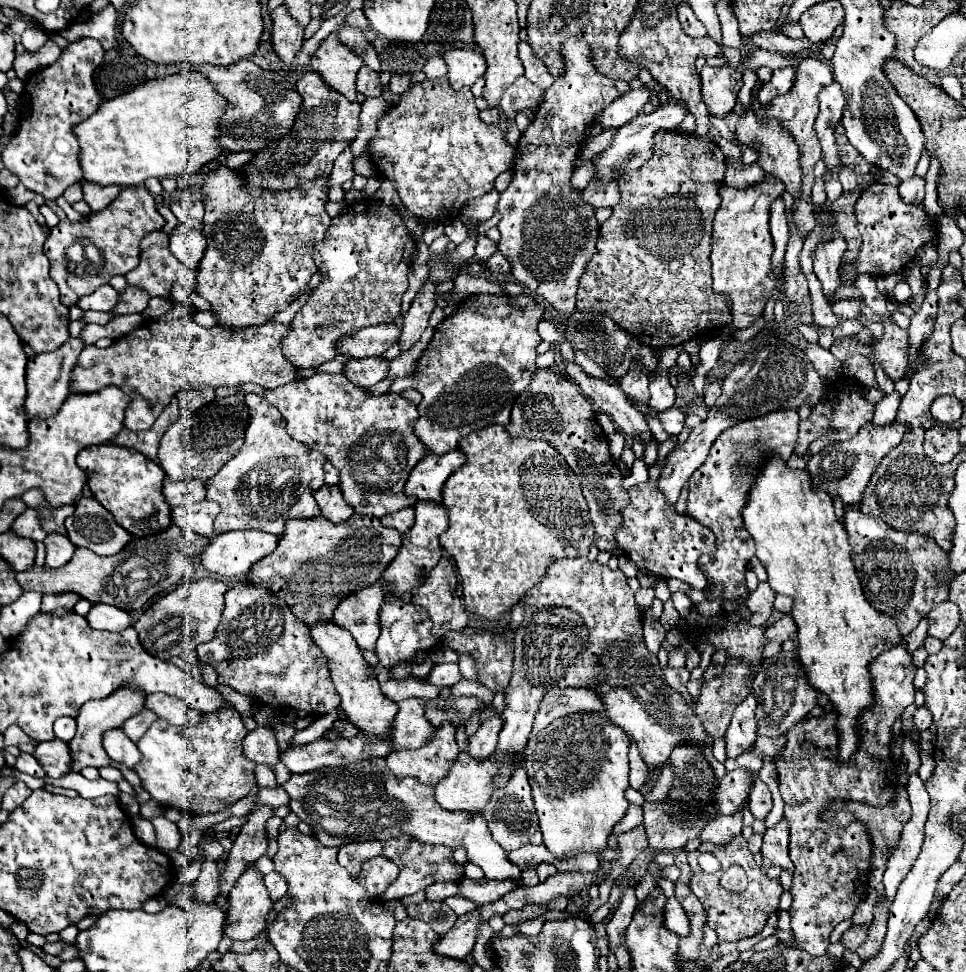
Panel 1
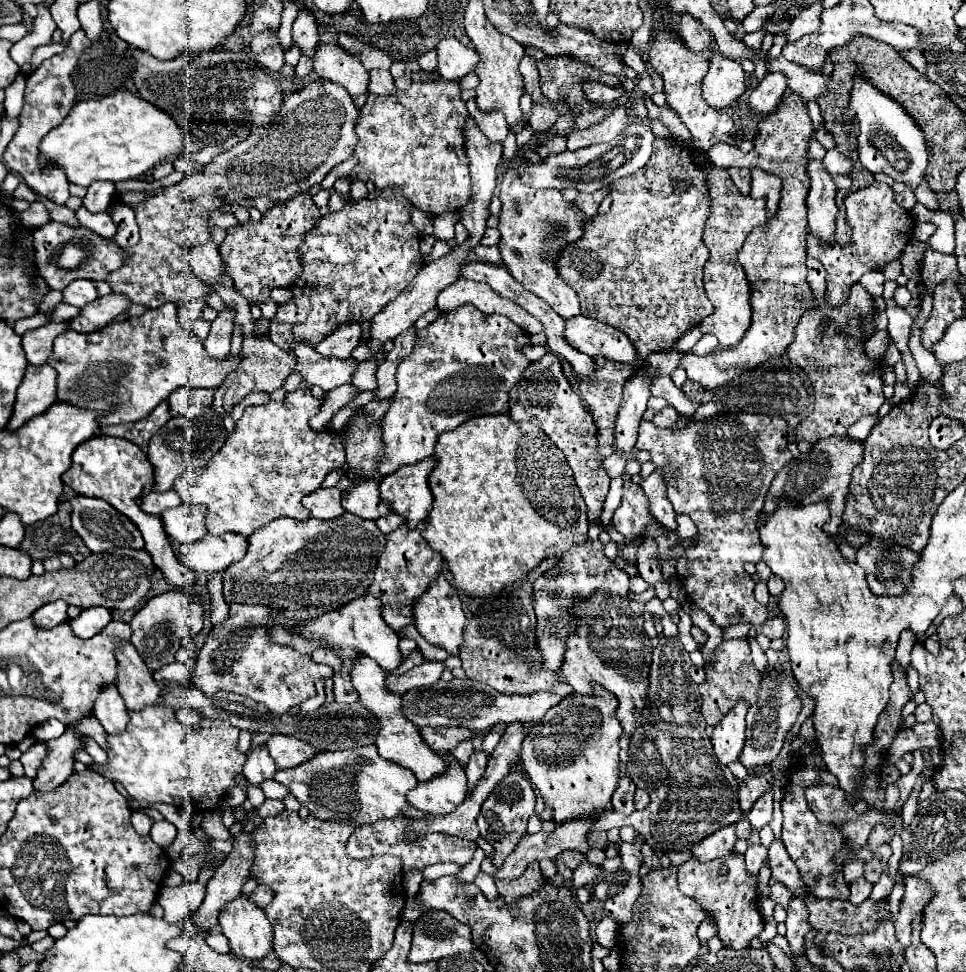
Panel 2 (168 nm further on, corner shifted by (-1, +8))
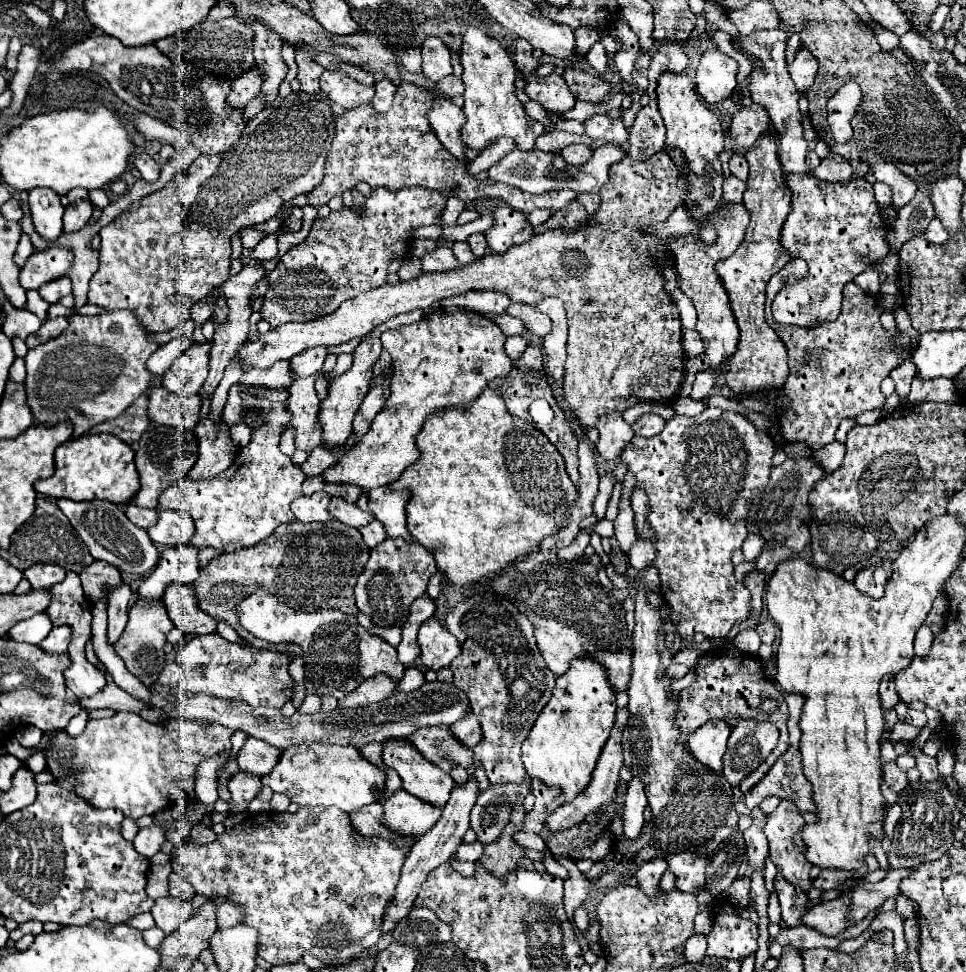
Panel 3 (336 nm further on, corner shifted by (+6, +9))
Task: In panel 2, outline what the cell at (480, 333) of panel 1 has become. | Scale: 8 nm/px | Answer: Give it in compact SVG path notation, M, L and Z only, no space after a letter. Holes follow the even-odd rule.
M463 304L451 312L441 312L441 316L427 328L417 330L413 352L407 354L397 366L397 392L391 400L387 414L381 420L383 432L383 456L377 458L377 472L381 478L397 472L401 466L421 462L433 456L437 436L445 430L453 430L469 418L481 414L507 412L509 390L519 382L529 360L523 356L521 348L529 342L529 336L505 316L485 316L473 304Z

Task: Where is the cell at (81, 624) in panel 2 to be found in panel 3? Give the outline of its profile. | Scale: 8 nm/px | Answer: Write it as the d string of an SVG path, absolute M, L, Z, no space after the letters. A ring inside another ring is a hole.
M54 627L48 637L40 643L40 647L48 653L64 653L70 645L70 631L68 627Z

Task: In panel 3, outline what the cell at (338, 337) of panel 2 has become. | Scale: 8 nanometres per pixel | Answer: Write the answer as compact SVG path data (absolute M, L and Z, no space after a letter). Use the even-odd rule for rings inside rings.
M312 347L310 351L302 351L302 355L294 355L294 359L290 361L292 363L292 371L298 377L314 375L316 371L322 369L324 359L328 357L328 353L330 353L328 347Z

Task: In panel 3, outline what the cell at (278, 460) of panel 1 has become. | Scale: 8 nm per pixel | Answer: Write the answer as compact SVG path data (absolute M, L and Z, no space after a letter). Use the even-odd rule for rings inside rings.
M240 391L244 409L244 423L252 429L252 439L246 447L242 447L234 459L234 463L214 479L200 479L192 481L188 477L172 483L162 495L160 495L160 509L176 509L192 515L196 533L190 539L196 547L214 547L216 551L236 551L240 547L250 547L254 543L260 543L268 535L274 533L278 525L294 523L294 513L290 511L290 503L302 495L302 483L306 479L302 467L292 461L292 457L284 455L280 451L280 437L282 431L288 427L292 413L288 411L286 401L268 401L266 397L256 397L250 391Z

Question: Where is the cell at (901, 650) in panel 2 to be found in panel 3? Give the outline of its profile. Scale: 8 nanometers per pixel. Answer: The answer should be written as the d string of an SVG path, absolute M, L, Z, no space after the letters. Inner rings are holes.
M886 675L880 683L880 697L882 697L882 707L884 709L892 709L900 699L898 699L898 693L894 689L894 677L892 675Z

